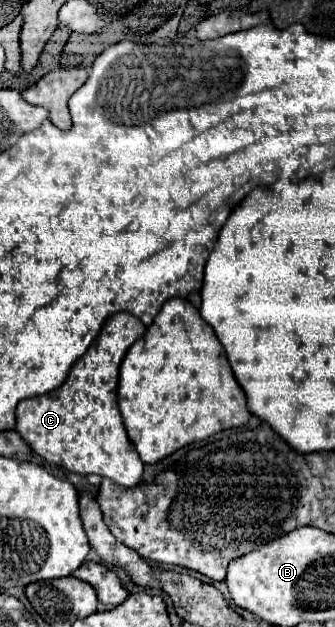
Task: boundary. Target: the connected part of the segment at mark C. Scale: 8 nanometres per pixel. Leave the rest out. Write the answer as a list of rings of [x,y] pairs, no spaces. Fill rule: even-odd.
[[[129,313],[111,315],[87,353],[73,365],[67,381],[53,393],[23,399],[17,405],[17,433],[49,463],[63,465],[79,475],[101,475],[121,487],[141,481],[143,463],[133,449],[117,403],[119,365],[127,349],[145,333],[145,325]]]

